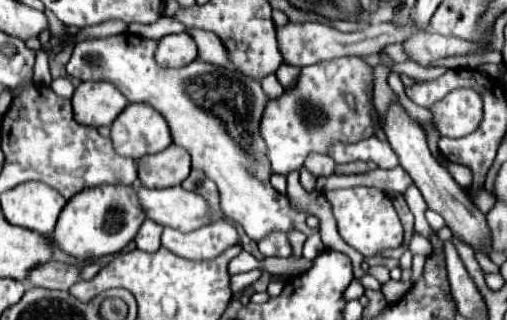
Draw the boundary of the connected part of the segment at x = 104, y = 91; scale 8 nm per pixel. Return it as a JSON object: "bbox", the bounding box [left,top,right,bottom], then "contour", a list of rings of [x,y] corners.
{"bbox":[73,81,127,127],"contour":[[[85,81],[73,97],[73,113],[81,125],[103,127],[111,125],[117,115],[127,107],[127,99],[113,83],[107,81]]]}

